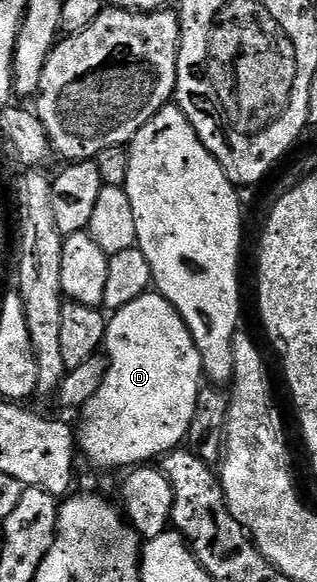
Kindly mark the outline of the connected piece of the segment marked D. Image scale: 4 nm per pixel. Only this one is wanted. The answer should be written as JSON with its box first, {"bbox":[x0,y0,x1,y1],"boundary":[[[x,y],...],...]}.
{"bbox":[81,291,205,470],"boundary":[[[149,291],[133,299],[133,303],[114,310],[107,323],[105,356],[108,360],[105,379],[81,409],[82,456],[84,453],[99,469],[126,470],[154,462],[154,457],[155,460],[162,458],[170,449],[180,448],[193,423],[193,411],[197,407],[197,395],[204,384],[205,374],[197,343],[179,312],[157,291]]]}

